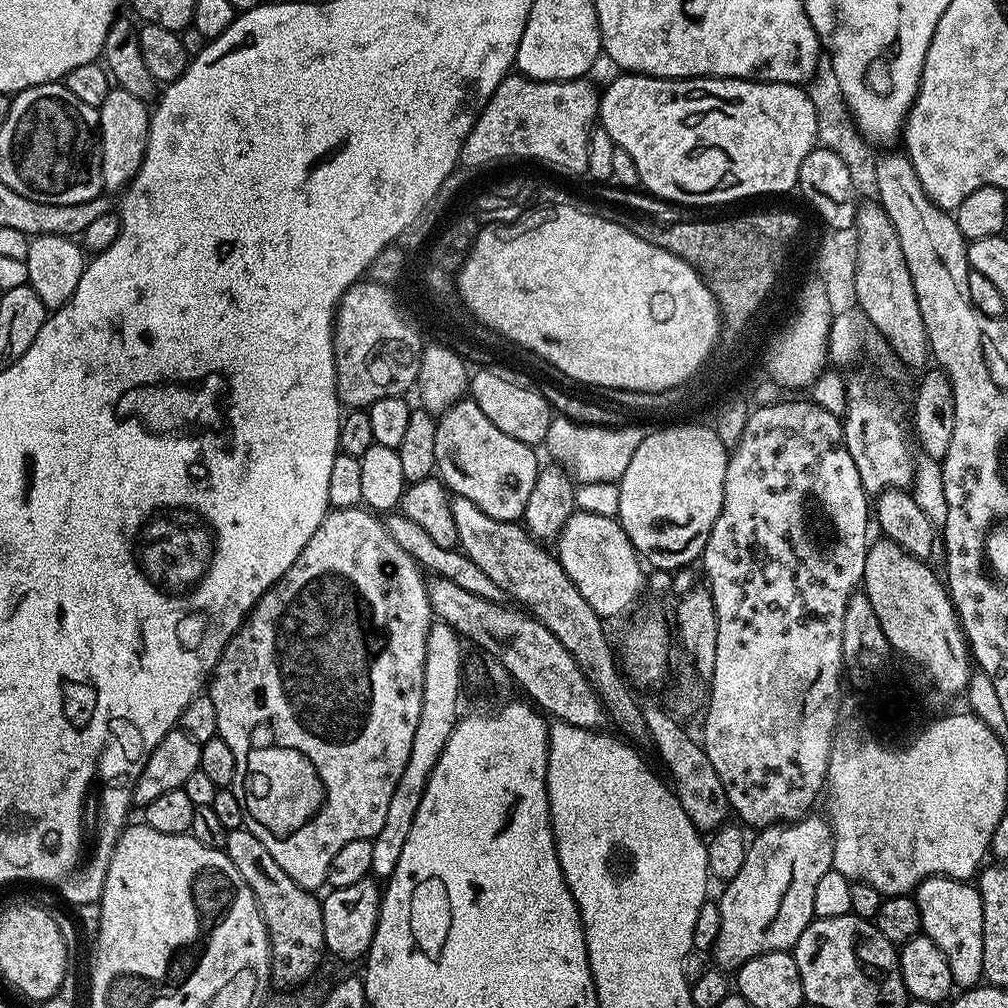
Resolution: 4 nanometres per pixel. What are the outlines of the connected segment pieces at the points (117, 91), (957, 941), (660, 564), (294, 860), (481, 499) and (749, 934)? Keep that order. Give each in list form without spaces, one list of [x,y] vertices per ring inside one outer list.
[[[116,86],[106,94],[106,102],[102,102],[98,111],[100,114],[102,182],[109,193],[116,191],[119,193],[127,188],[142,166],[142,158],[146,154],[146,142],[148,141],[150,108],[143,99]]]
[[[931,876],[914,890],[914,899],[920,915],[920,932],[942,950],[950,966],[953,985],[957,989],[975,988],[984,975],[982,966],[982,898],[979,887],[967,880],[955,880],[949,876]]]
[[[676,422],[671,426],[660,426],[657,432],[649,431],[643,438],[638,450],[634,453],[626,472],[622,474],[618,487],[620,497],[618,498],[618,510],[616,516],[619,519],[622,530],[626,530],[626,534],[630,538],[630,542],[635,546],[637,553],[645,561],[648,560],[656,568],[668,568],[667,570],[675,570],[678,568],[691,565],[696,560],[699,561],[704,555],[704,547],[710,538],[710,530],[714,526],[714,522],[718,518],[718,514],[722,510],[722,502],[724,501],[724,483],[726,482],[726,466],[730,455],[729,449],[724,448],[722,441],[718,438],[715,427],[707,428],[704,424],[680,424],[684,422]]]
[[[364,506],[332,508],[322,518],[318,530],[314,530],[310,542],[306,542],[306,546],[302,546],[302,554],[298,554],[298,558],[294,558],[294,566],[290,566],[290,570],[286,570],[286,574],[282,574],[282,578],[278,578],[278,582],[274,582],[274,586],[270,586],[270,590],[266,590],[266,594],[262,594],[262,598],[245,616],[244,623],[240,625],[240,628],[225,646],[224,652],[216,664],[216,669],[211,674],[206,694],[214,702],[214,710],[218,714],[218,734],[224,739],[226,746],[230,746],[230,751],[234,754],[234,762],[236,763],[234,791],[244,811],[244,827],[250,830],[250,834],[254,834],[254,838],[258,838],[258,842],[262,842],[262,846],[266,846],[266,850],[270,850],[274,862],[278,862],[278,866],[282,866],[282,870],[286,870],[286,874],[290,874],[290,878],[294,878],[294,882],[298,882],[298,886],[309,890],[320,890],[320,887],[323,889],[328,882],[330,861],[334,859],[334,854],[338,854],[338,850],[342,850],[342,846],[346,846],[346,842],[371,840],[378,834],[378,830],[382,830],[382,822],[386,822],[386,809],[390,806],[390,794],[394,790],[394,786],[398,786],[398,778],[402,778],[402,770],[406,770],[406,762],[410,758],[410,746],[414,742],[414,730],[418,730],[418,718],[422,714],[422,668],[426,662],[426,634],[433,622],[434,613],[431,602],[428,601],[425,573],[416,559],[403,550],[402,546],[398,546],[397,542],[394,542],[394,538],[385,528],[385,521]]]
[[[471,398],[462,399],[439,413],[434,434],[434,458],[439,479],[443,480],[449,493],[470,498],[470,502],[474,502],[482,514],[490,514],[490,518],[516,522],[523,517],[526,502],[530,502],[530,490],[534,490],[534,482],[542,467],[541,461],[536,461],[536,452],[533,445],[518,442],[518,438],[510,438],[510,434],[502,434],[502,430],[482,414],[478,402]]]
[[[823,815],[771,824],[753,836],[742,870],[723,885],[724,893],[718,897],[722,926],[714,957],[724,970],[735,970],[758,954],[795,949],[802,930],[814,919],[814,886],[822,874],[833,871],[832,825]]]

